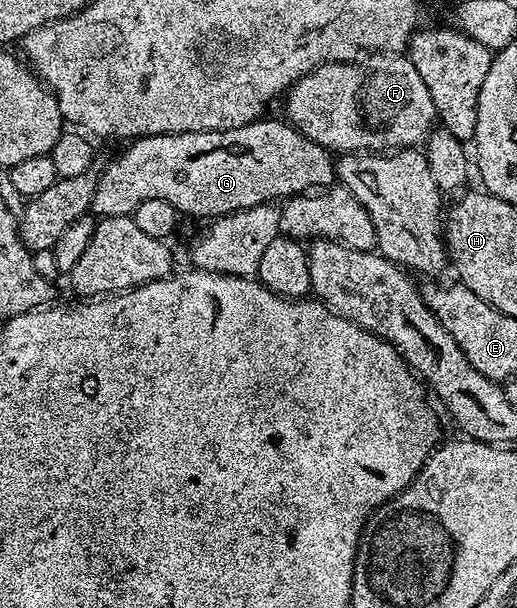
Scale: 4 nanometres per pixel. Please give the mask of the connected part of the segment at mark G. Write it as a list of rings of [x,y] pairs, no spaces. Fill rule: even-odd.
[[[262,117],[253,123],[243,125],[239,129],[227,129],[226,131],[188,131],[182,135],[142,135],[140,139],[132,140],[129,147],[122,153],[118,159],[113,159],[105,167],[105,172],[98,174],[97,188],[94,189],[91,211],[94,216],[110,219],[120,215],[132,216],[134,209],[143,205],[143,201],[167,201],[182,216],[185,215],[211,215],[218,217],[233,214],[239,210],[251,209],[252,206],[258,206],[260,203],[272,204],[274,201],[284,201],[294,195],[312,192],[314,189],[324,188],[332,184],[335,179],[335,163],[328,150],[322,149],[318,144],[313,143],[305,135],[301,134],[296,128],[288,122],[279,123],[270,117]]]

